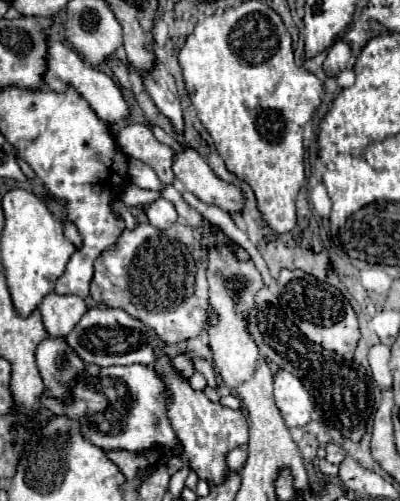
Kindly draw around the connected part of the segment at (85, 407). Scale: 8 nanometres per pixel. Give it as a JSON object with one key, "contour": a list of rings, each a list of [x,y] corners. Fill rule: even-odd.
{"contour":[[[87,365],[83,375],[77,379],[77,385],[73,389],[73,399],[69,405],[63,405],[57,399],[41,395],[41,403],[51,413],[69,415],[69,417],[79,419],[85,437],[89,441],[93,441],[97,447],[103,447],[107,451],[127,449],[131,453],[141,453],[145,449],[153,449],[159,445],[173,445],[173,449],[175,449],[175,433],[173,433],[171,421],[167,417],[165,399],[169,399],[169,391],[165,389],[165,381],[161,381],[161,375],[157,375],[153,367],[145,367],[145,365],[127,365],[127,367]]]}

